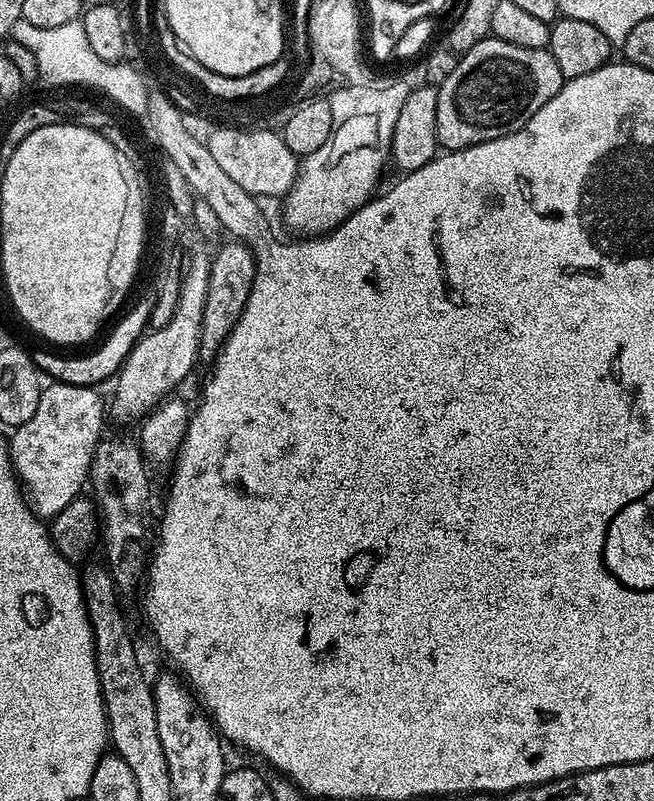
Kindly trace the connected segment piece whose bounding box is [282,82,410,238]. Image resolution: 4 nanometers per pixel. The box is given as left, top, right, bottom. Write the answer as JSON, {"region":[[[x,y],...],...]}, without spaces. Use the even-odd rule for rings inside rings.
{"region":[[[397,82],[385,88],[352,86],[352,100],[358,114],[344,116],[344,124],[334,124],[326,146],[303,157],[292,189],[283,197],[284,224],[304,238],[319,238],[340,225],[347,216],[373,199],[380,171],[389,163],[394,124],[410,89]]]}

